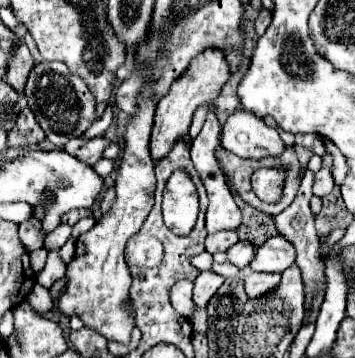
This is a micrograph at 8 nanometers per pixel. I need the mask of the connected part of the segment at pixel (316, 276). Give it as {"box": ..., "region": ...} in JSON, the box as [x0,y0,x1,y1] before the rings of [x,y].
{"box":[274,171,326,317],"region":[[[306,171],[304,179],[302,179],[302,185],[298,189],[298,195],[296,195],[296,203],[292,203],[286,211],[282,211],[280,215],[274,217],[274,225],[276,225],[276,231],[288,239],[294,249],[296,249],[296,263],[302,271],[302,279],[304,279],[304,287],[306,287],[306,317],[310,315],[310,303],[312,303],[312,293],[314,289],[326,289],[326,279],[324,279],[324,261],[320,259],[318,255],[318,247],[320,247],[320,239],[316,235],[316,229],[314,229],[314,213],[310,211],[310,199],[312,199],[312,181],[314,181],[314,173],[312,171]]]}

